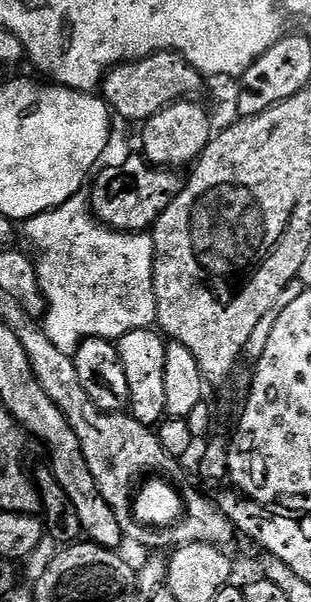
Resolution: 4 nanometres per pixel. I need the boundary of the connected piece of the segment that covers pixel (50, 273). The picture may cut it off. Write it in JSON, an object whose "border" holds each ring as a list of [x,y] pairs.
{"border":[[[83,190],[76,193],[68,202],[64,202],[59,208],[53,208],[50,212],[45,212],[39,216],[33,216],[31,220],[25,221],[24,228],[30,235],[30,240],[43,252],[42,257],[37,257],[38,279],[42,282],[42,292],[46,295],[46,314],[44,317],[44,327],[48,338],[60,350],[68,353],[75,353],[79,346],[88,338],[98,336],[101,340],[117,341],[124,334],[128,334],[137,328],[149,328],[158,319],[158,307],[156,306],[156,290],[154,289],[154,237],[141,232],[115,232],[114,229],[106,227],[100,221],[94,219],[94,214],[90,210],[90,193]]]}

